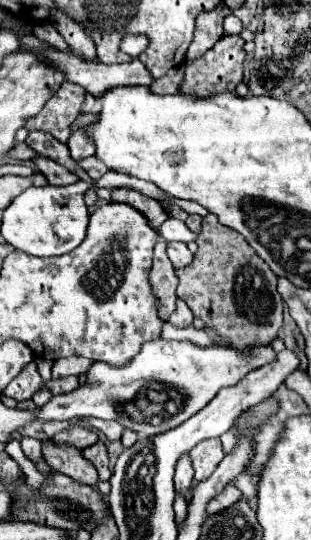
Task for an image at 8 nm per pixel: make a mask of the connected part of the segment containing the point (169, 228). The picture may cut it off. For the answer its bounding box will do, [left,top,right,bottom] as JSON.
[160,217,196,243]

